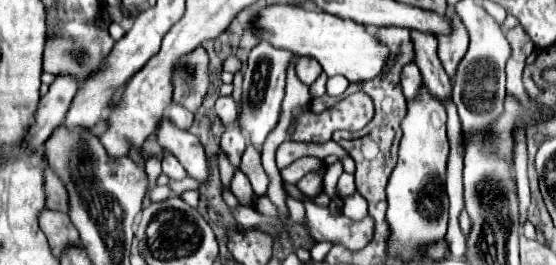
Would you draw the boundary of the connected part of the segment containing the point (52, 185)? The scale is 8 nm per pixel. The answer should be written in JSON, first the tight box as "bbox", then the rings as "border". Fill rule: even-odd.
{"bbox":[44,168,68,212],"border":[[[50,168],[44,170],[44,192],[46,192],[46,206],[48,208],[60,210],[60,212],[68,212],[66,188],[64,188],[60,178]]]}

